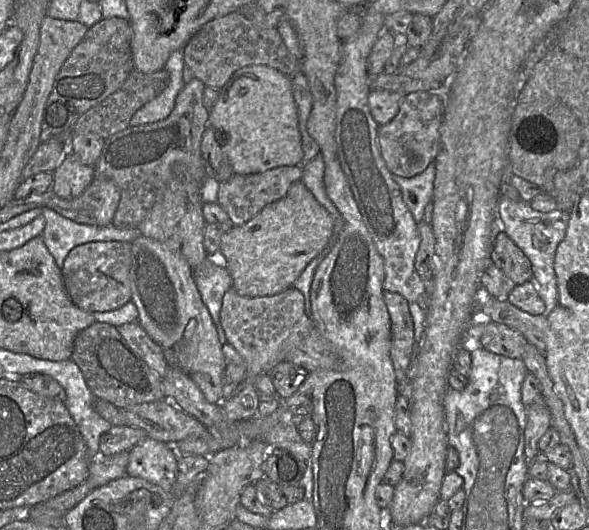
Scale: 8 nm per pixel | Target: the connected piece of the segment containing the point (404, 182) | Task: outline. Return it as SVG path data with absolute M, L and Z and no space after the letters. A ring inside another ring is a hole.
M432 162L425 171L411 178L392 174L405 205L417 223L422 221L425 207L432 200L435 172L435 164Z

